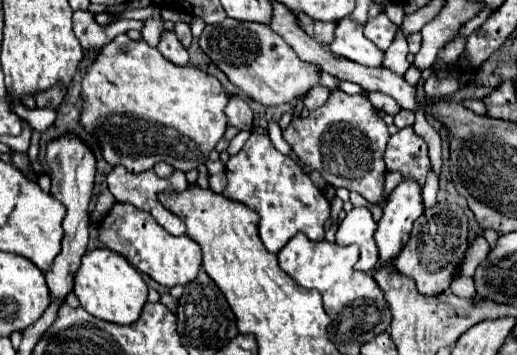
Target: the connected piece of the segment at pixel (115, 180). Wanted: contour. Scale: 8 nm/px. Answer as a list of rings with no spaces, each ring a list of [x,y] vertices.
[[[115,166],[109,172],[109,176],[107,176],[107,184],[109,184],[109,190],[111,190],[111,194],[115,196],[117,202],[127,202],[127,204],[137,206],[139,210],[149,212],[169,234],[181,236],[181,234],[185,234],[185,222],[179,216],[175,216],[171,210],[167,210],[165,206],[161,206],[159,200],[157,200],[157,194],[163,192],[163,190],[183,190],[185,188],[187,182],[179,180],[179,174],[183,174],[183,172],[177,170],[171,178],[159,178],[153,170],[145,170],[145,172],[135,174],[135,172],[129,172],[125,166]]]

